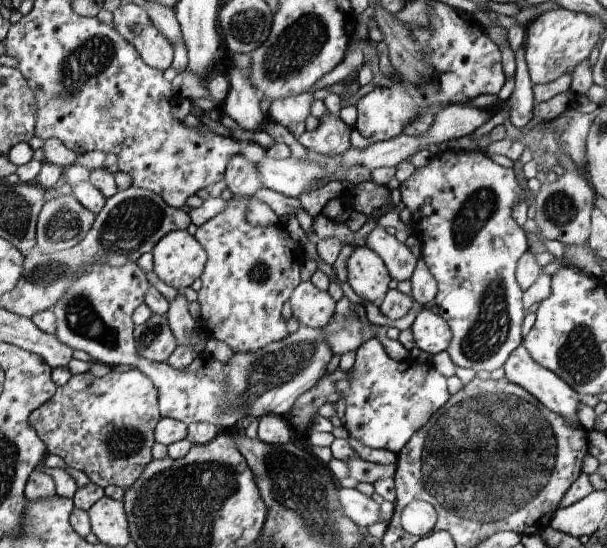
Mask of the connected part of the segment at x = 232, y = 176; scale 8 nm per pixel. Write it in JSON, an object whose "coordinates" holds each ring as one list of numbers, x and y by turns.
{"coordinates":[[241,155,231,158,225,172,227,188,237,197,251,196,262,187,256,176,255,164]]}

